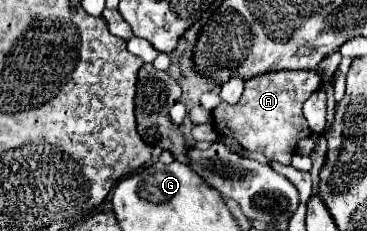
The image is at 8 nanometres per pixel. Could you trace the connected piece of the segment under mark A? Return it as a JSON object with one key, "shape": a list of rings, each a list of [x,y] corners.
{"shape":[[[283,70],[283,72],[275,72],[275,74],[263,74],[257,78],[251,78],[245,82],[245,90],[241,96],[241,102],[235,106],[229,106],[225,102],[221,102],[215,110],[213,110],[213,120],[215,120],[215,130],[223,136],[233,136],[239,140],[239,144],[243,144],[247,150],[251,152],[261,152],[265,154],[269,160],[277,160],[279,164],[289,164],[291,156],[295,154],[295,144],[299,138],[303,138],[309,130],[307,130],[307,120],[303,118],[303,102],[321,88],[323,78],[321,74],[313,72],[313,70]]]}

